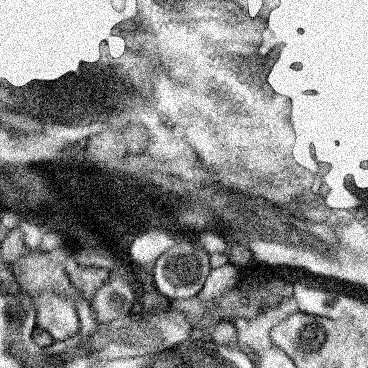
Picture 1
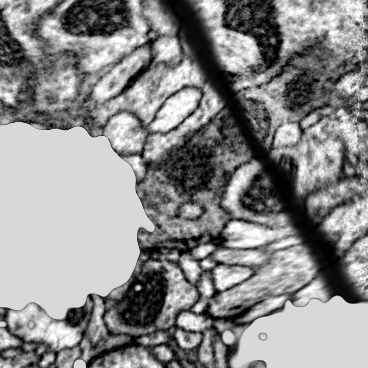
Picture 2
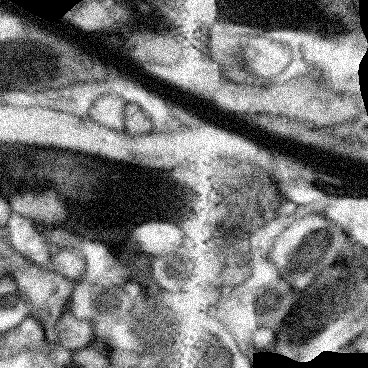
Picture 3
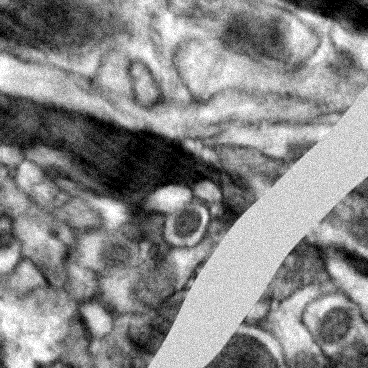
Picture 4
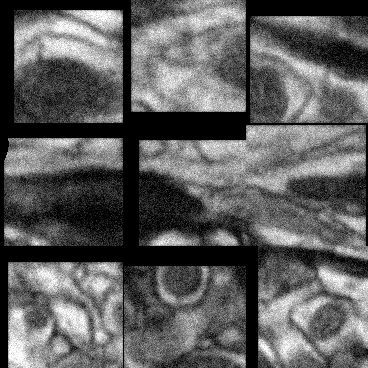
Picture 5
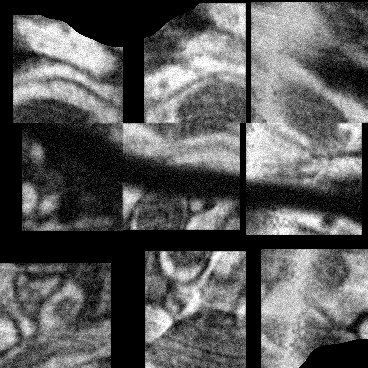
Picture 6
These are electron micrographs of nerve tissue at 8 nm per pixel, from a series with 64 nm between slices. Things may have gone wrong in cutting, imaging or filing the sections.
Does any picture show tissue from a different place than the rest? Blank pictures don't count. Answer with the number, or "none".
2

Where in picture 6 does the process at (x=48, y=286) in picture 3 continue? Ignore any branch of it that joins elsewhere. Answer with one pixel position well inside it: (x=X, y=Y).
(x=0, y=334)

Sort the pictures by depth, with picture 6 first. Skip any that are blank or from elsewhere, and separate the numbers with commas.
6, 1, 5, 4, 3

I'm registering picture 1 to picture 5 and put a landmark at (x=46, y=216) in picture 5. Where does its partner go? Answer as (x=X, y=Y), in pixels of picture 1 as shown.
(x=49, y=204)

